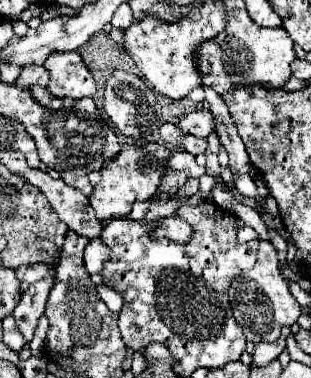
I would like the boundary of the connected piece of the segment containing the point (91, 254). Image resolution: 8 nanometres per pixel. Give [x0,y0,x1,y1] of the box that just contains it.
[85,240,111,274]

